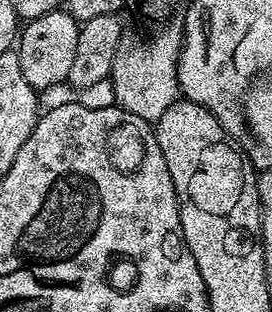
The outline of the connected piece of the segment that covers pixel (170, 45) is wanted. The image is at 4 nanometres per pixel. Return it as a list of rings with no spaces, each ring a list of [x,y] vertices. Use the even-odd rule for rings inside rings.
[[[177,24],[169,25],[162,27],[167,29],[160,30],[147,41],[119,41],[108,78],[114,88],[118,108],[132,115],[140,115],[140,119],[151,123],[157,123],[160,115],[164,115],[164,111],[168,111],[168,107],[172,107],[180,97],[178,60],[182,54],[182,31]]]

